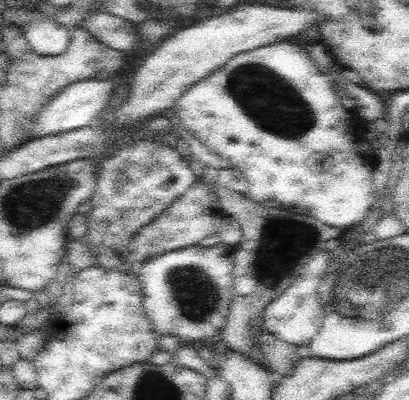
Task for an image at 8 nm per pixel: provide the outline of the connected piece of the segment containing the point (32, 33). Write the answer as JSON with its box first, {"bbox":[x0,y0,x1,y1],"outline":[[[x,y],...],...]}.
{"bbox":[22,17,71,56],"outline":[[[53,17],[30,20],[22,31],[30,48],[40,56],[62,54],[71,39],[71,30]]]}

